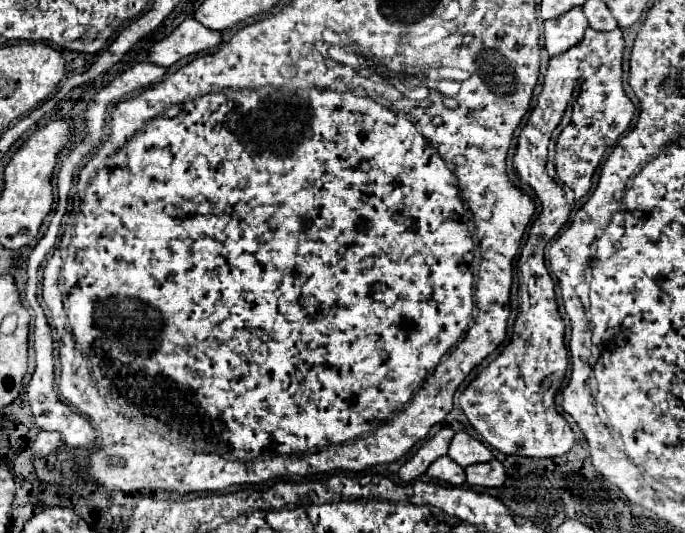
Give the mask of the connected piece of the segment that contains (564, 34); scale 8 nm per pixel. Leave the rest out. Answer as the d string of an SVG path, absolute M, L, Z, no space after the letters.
M573 7L557 19L545 21L545 49L547 53L561 55L563 51L577 45L583 37L583 31L589 27L583 9Z

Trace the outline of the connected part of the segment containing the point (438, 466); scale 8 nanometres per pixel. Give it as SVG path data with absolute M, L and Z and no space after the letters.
M439 457L433 461L427 469L427 475L435 481L447 483L447 485L463 485L465 483L465 469L457 465L451 457Z

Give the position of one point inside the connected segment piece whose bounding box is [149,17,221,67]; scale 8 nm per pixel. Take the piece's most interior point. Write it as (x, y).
(189, 38)

